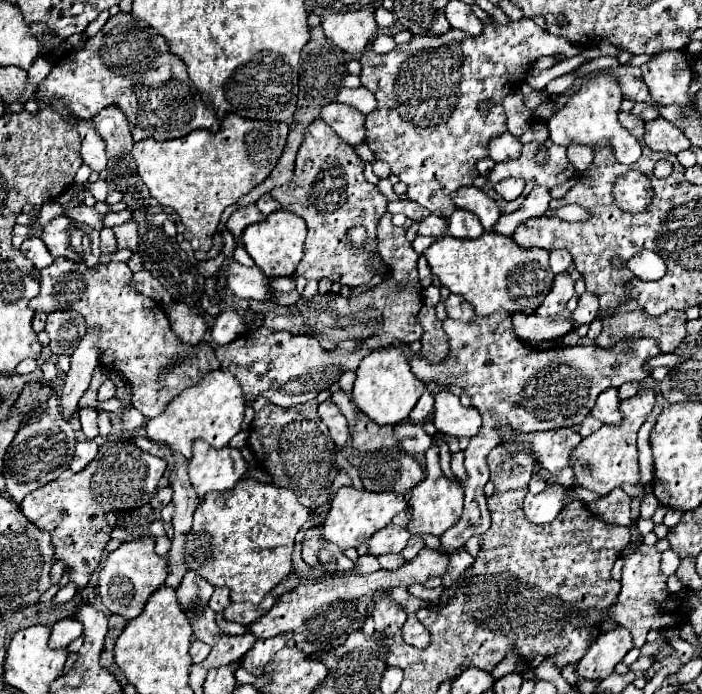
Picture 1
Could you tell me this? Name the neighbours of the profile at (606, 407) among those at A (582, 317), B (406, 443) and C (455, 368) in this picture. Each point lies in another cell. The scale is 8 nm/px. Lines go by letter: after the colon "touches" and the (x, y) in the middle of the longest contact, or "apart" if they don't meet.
A: apart
B: apart
C: touches (600, 394)

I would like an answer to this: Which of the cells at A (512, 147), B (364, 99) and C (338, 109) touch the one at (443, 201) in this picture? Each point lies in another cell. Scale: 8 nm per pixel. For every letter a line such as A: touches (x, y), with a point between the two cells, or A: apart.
A: touches (493, 138)
B: touches (373, 96)
C: touches (364, 128)

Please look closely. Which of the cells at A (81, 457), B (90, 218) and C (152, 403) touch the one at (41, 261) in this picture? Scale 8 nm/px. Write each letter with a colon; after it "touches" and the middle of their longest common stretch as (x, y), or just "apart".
A: apart
B: apart
C: touches (47, 266)

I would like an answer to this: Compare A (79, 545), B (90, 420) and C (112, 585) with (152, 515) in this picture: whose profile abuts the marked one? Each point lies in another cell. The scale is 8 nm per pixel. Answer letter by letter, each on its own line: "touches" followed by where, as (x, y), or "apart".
A: touches (131, 509)
B: apart
C: touches (145, 537)

